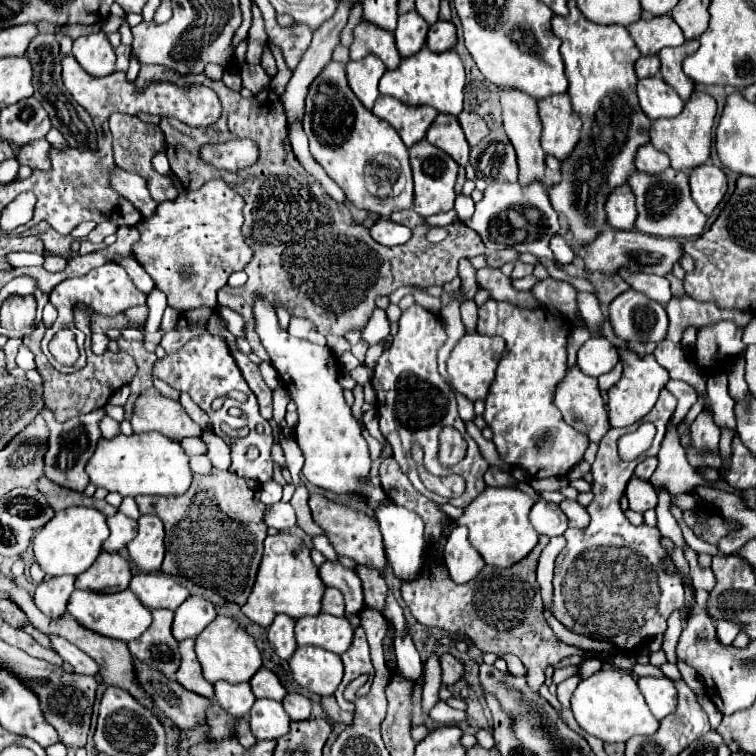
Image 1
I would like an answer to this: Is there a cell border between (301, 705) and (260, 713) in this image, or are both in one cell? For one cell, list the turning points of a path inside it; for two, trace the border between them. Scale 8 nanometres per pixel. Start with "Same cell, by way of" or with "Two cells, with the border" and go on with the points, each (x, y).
Two cells, with the border (282, 701), (283, 706), (285, 707), (285, 710), (287, 711), (287, 714), (289, 714), (289, 716), (291, 717), (292, 721)

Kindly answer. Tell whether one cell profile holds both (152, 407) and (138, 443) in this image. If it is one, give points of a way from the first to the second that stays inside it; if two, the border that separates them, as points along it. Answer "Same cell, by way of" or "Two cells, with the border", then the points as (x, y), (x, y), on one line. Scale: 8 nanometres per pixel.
Two cells, with the border (135, 433), (140, 434), (152, 431), (159, 431), (161, 432), (161, 434), (165, 434), (165, 436), (168, 436), (173, 440), (180, 441)

